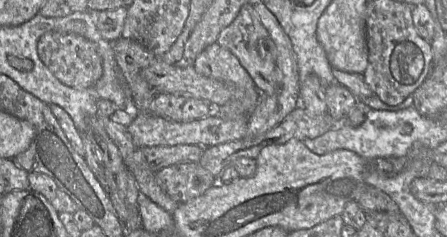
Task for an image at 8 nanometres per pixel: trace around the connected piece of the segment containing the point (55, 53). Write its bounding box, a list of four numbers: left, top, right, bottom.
[38,31,103,88]

